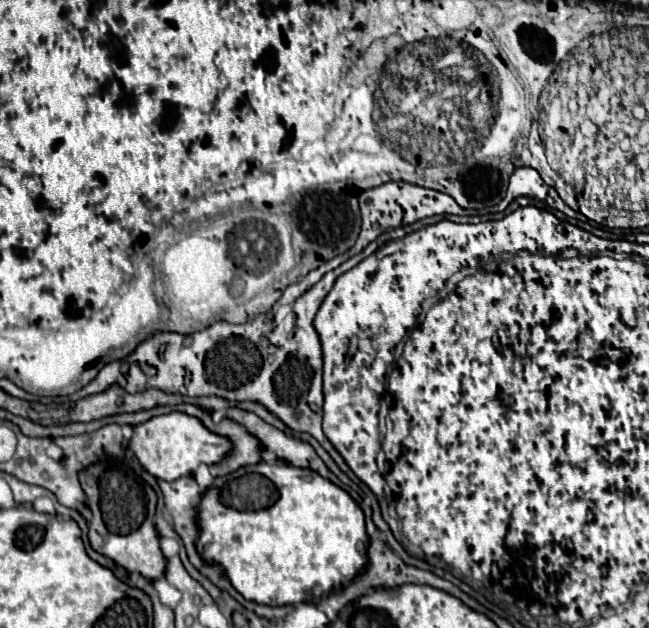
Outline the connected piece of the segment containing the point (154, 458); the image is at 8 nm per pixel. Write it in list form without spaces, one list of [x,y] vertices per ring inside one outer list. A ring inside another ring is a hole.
[[[168,413],[136,425],[134,437],[130,439],[130,449],[134,451],[140,465],[156,479],[174,481],[184,475],[194,475],[200,463],[218,465],[232,451],[232,441],[224,435],[212,433],[196,417],[190,417],[186,413]]]

